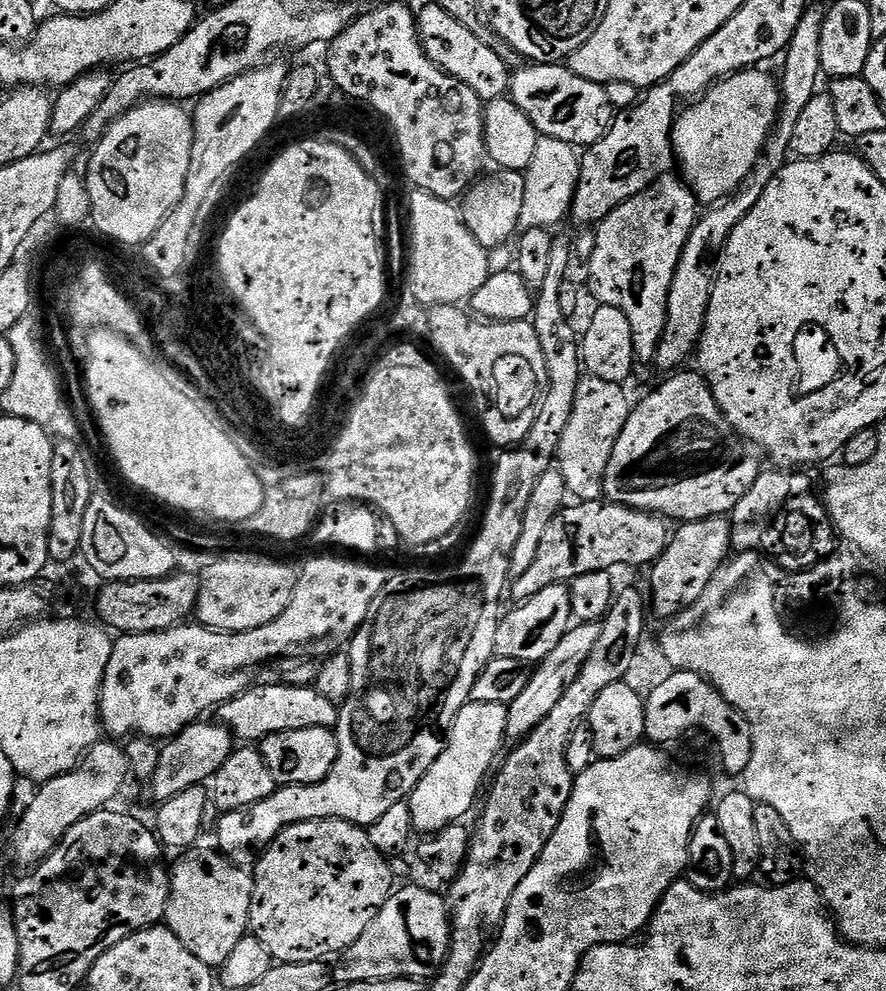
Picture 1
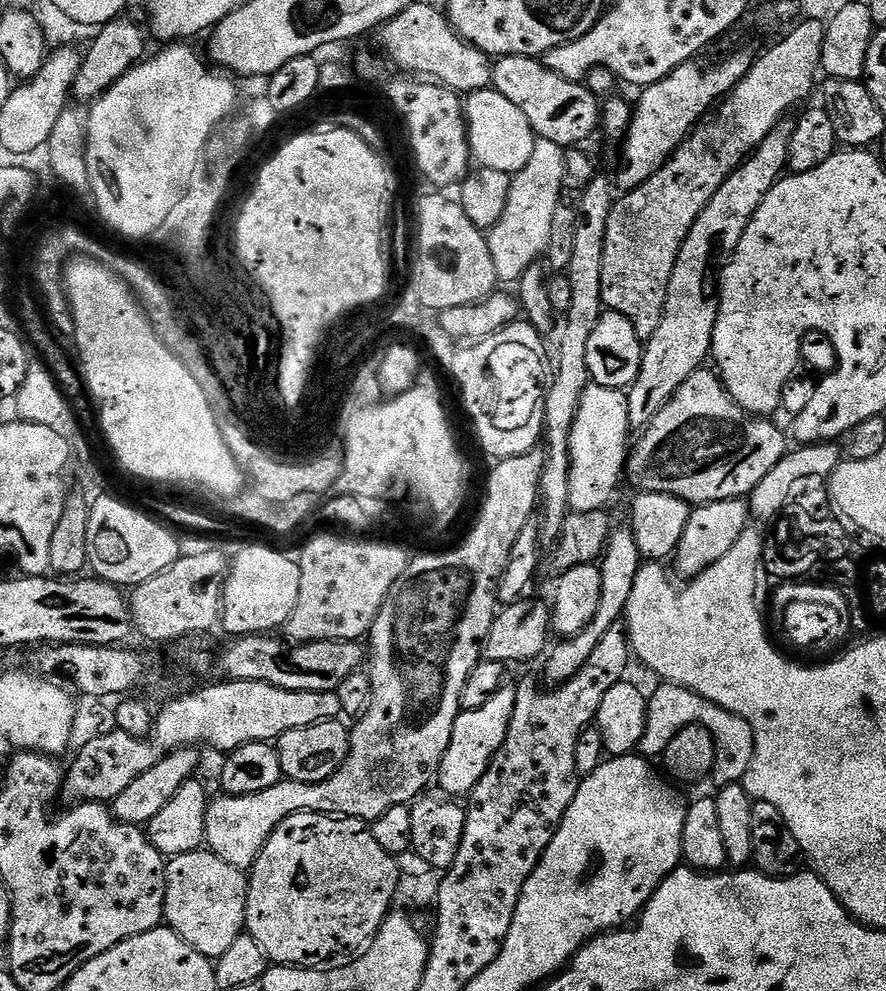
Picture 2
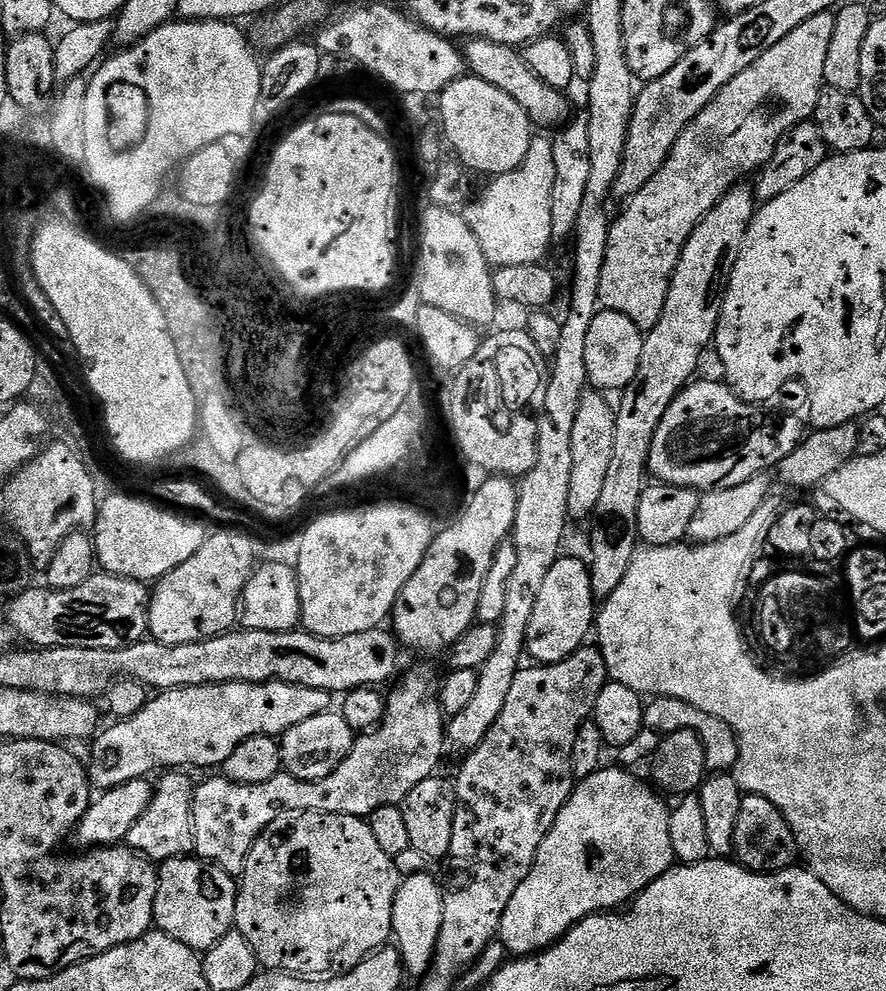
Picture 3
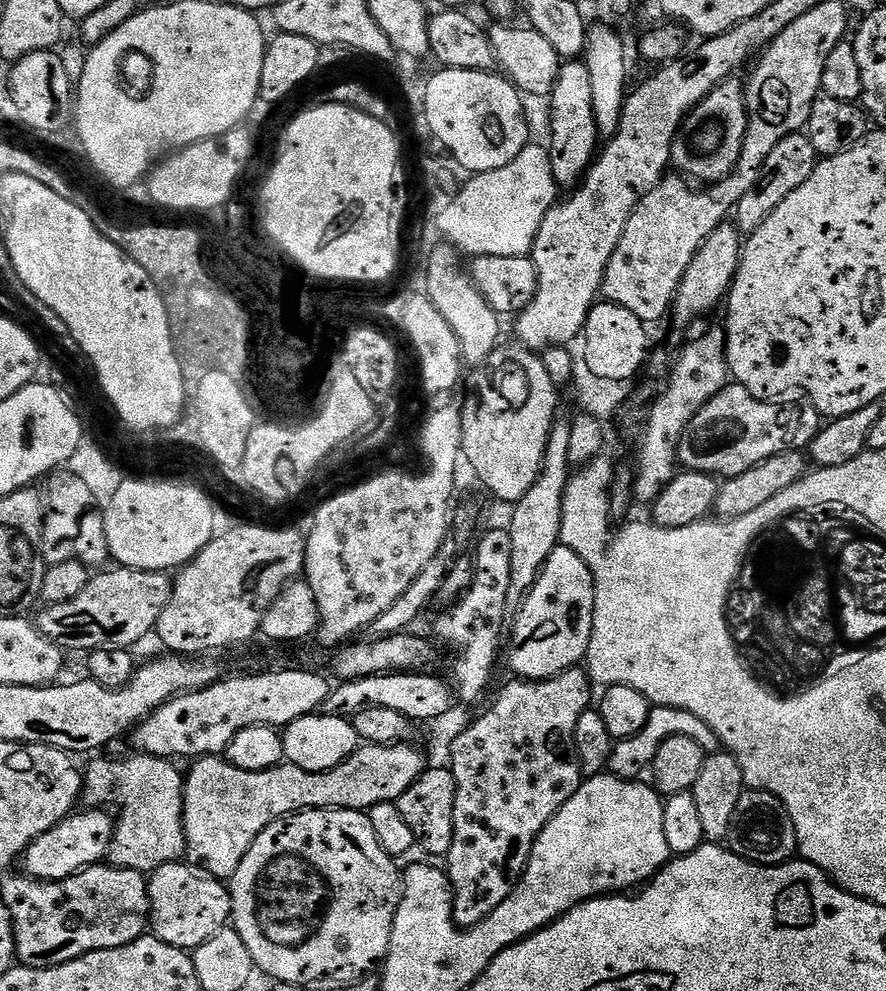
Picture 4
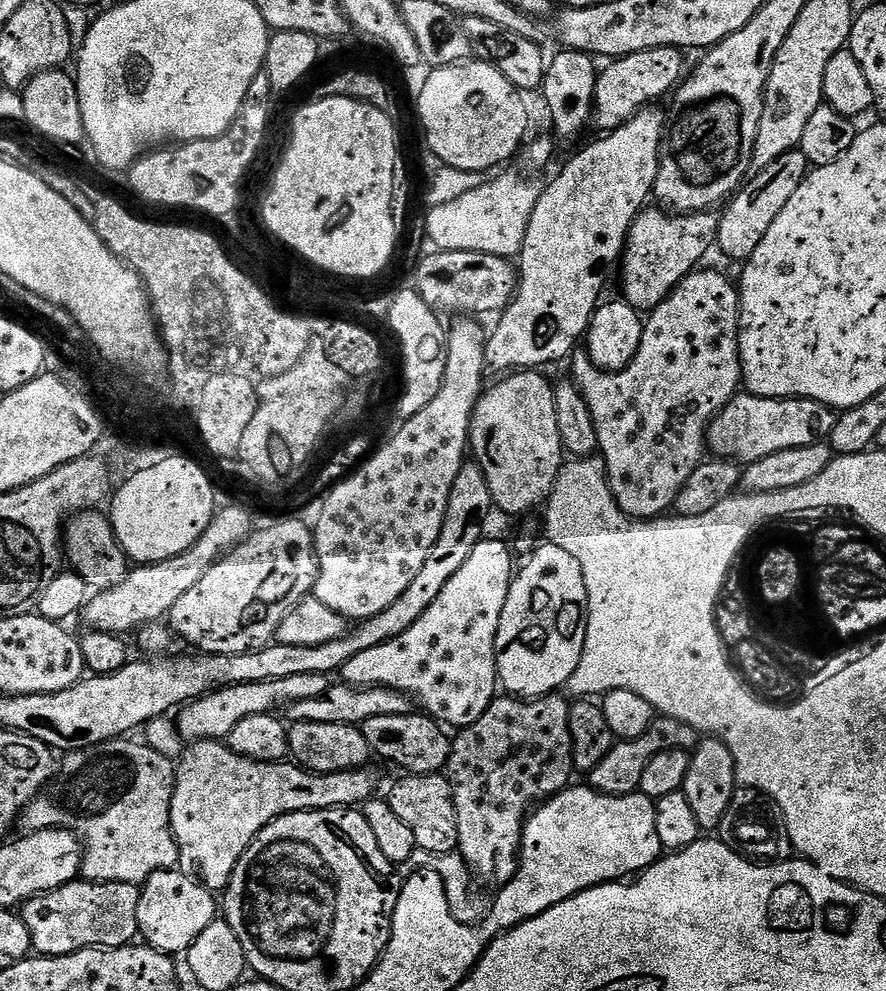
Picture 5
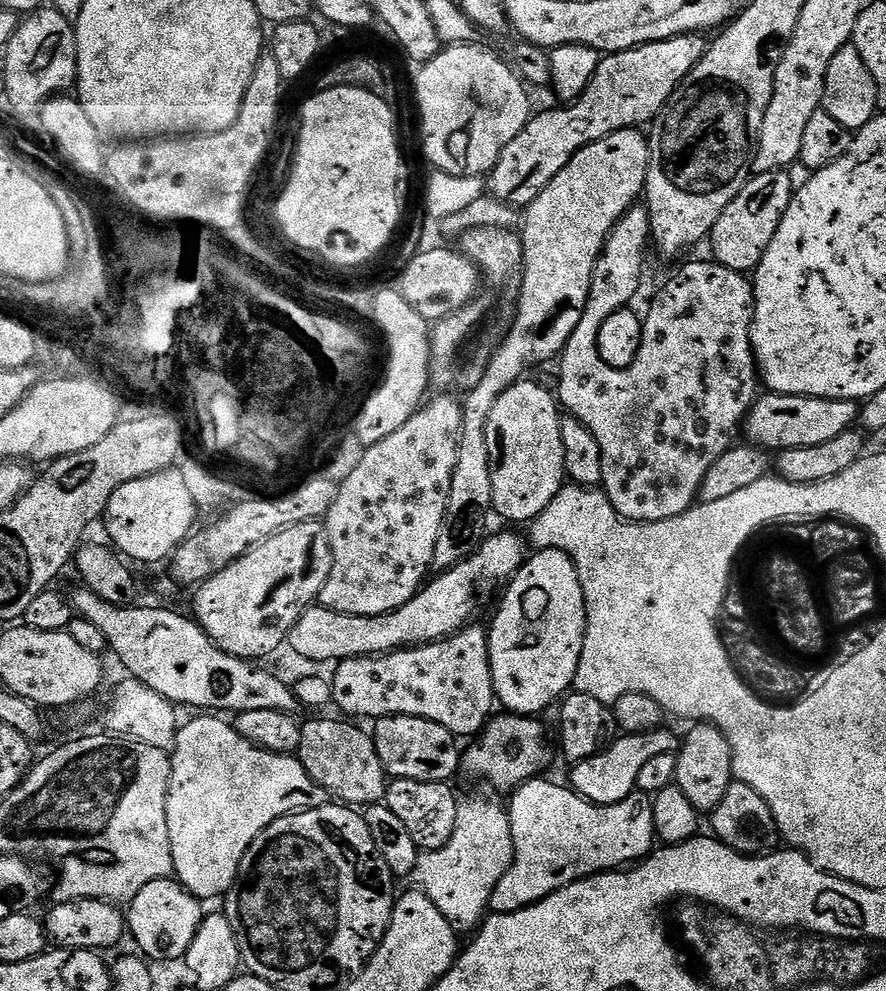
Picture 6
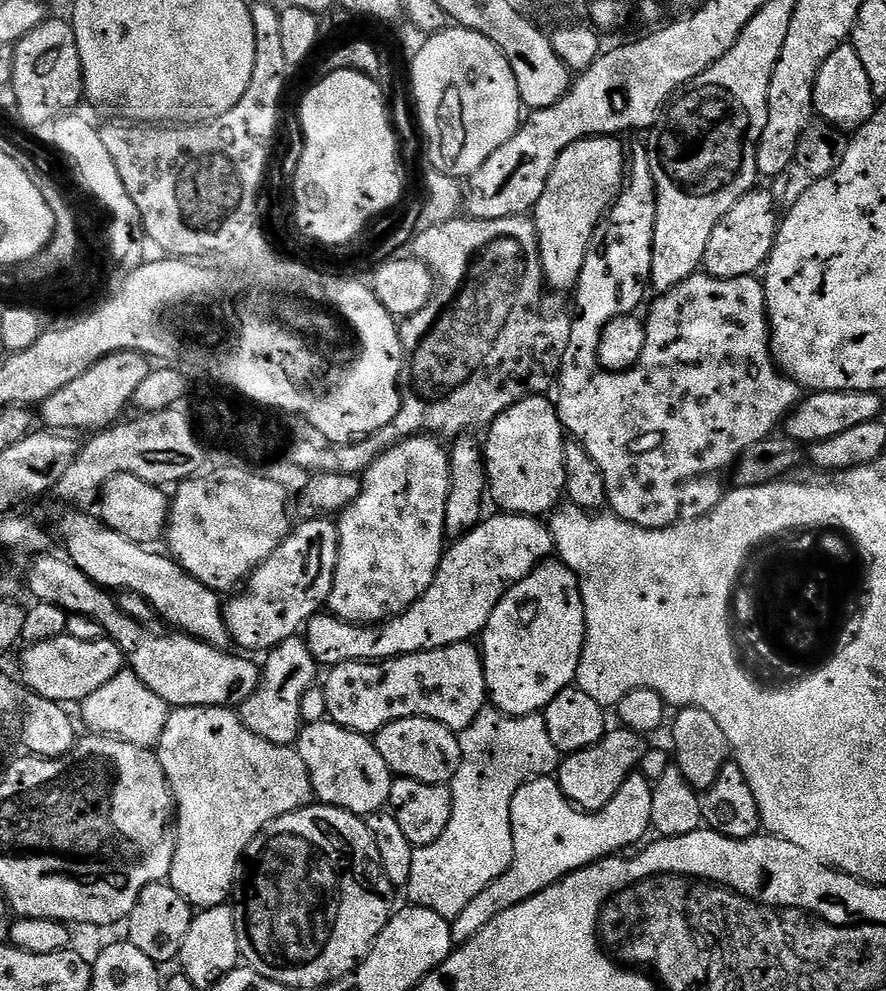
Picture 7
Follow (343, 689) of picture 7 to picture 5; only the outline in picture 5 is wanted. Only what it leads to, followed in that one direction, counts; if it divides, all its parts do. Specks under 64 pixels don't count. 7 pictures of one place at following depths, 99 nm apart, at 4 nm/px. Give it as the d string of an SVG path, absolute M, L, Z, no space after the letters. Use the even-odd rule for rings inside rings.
M491 538L480 540L470 553L470 558L466 558L462 570L458 570L458 574L454 574L454 578L450 578L450 582L442 586L442 594L434 598L430 610L426 610L426 614L422 614L422 618L418 618L418 622L414 622L414 626L410 626L406 634L398 634L398 638L382 642L382 646L374 646L374 650L356 654L341 668L341 679L357 687L386 687L403 692L419 707L421 704L424 707L421 709L433 720L452 730L469 728L471 724L478 722L478 718L486 714L486 710L498 696L496 639L498 622L502 622L502 606L506 606L506 594L514 575L512 556L514 557L514 552L509 541L507 544L504 540Z

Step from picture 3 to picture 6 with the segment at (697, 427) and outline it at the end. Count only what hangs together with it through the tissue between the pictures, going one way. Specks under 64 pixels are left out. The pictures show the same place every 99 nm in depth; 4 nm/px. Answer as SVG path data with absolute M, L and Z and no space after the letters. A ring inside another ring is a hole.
M764 394L748 411L742 432L748 435L745 437L757 448L765 450L822 446L822 442L830 442L830 438L838 438L838 434L849 431L857 420L858 404L854 400L819 400L813 396Z

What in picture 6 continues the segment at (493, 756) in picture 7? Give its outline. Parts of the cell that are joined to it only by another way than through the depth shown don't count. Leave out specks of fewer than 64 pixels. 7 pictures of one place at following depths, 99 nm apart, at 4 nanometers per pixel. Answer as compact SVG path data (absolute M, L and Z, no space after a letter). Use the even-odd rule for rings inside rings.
M468 796L458 803L458 822L450 842L433 852L424 852L416 862L411 879L457 930L479 929L489 915L492 895L512 868L514 842L505 805L488 796Z

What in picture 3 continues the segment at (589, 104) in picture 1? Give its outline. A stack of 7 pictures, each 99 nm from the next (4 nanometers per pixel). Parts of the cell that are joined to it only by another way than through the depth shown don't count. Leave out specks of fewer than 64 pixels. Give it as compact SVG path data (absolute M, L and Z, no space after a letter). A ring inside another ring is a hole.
M469 39L465 44L468 45L463 45L462 51L467 71L477 76L482 82L488 82L502 94L508 95L528 115L528 119L537 129L556 127L559 129L569 123L568 100L564 97L567 95L561 89L552 88L546 82L539 80L528 69L528 64L519 51L489 40Z

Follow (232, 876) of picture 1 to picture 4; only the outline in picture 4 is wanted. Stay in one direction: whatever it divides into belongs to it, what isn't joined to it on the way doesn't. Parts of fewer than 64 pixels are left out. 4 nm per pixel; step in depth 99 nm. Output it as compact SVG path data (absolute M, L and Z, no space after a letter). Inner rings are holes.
M188 862L164 864L148 880L150 928L162 942L175 948L194 950L229 923L232 894L225 881L205 874Z

